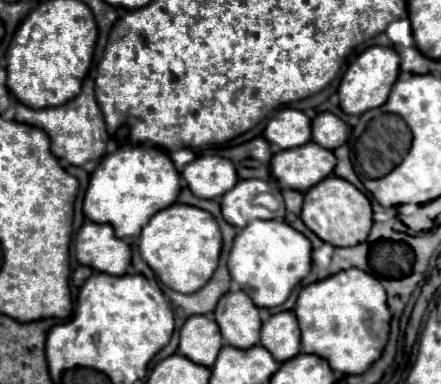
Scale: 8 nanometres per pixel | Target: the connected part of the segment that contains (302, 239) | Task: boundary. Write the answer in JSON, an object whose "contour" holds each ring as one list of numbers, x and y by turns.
{"contour":[[259,220,249,223,235,237,227,261,231,279,251,295,257,307,277,307,287,301,293,287,311,269,311,241,285,220]]}

